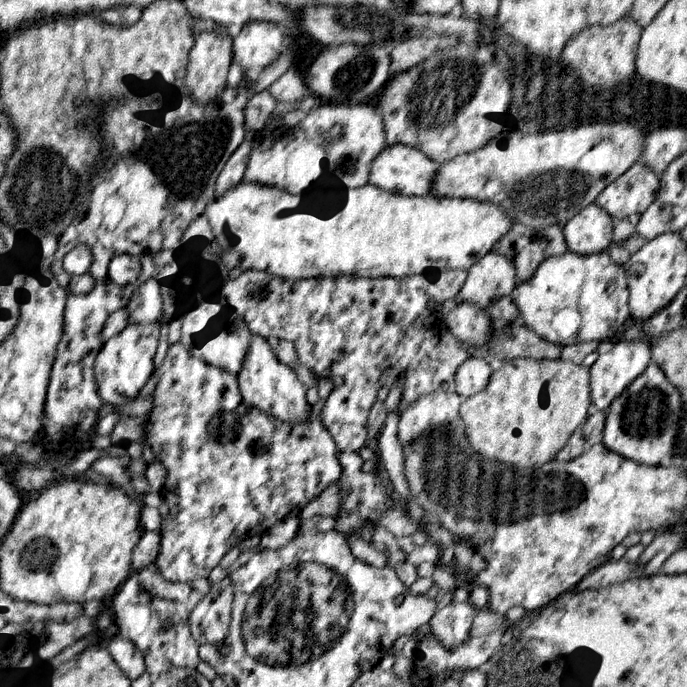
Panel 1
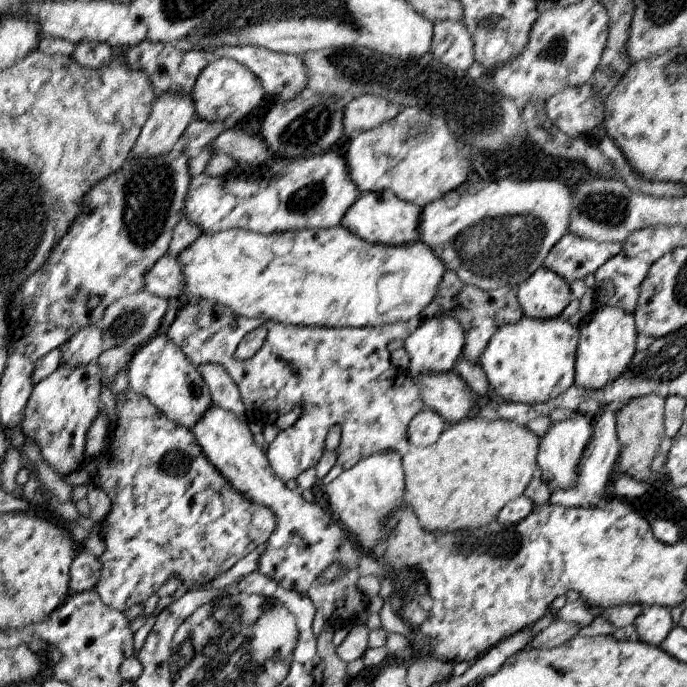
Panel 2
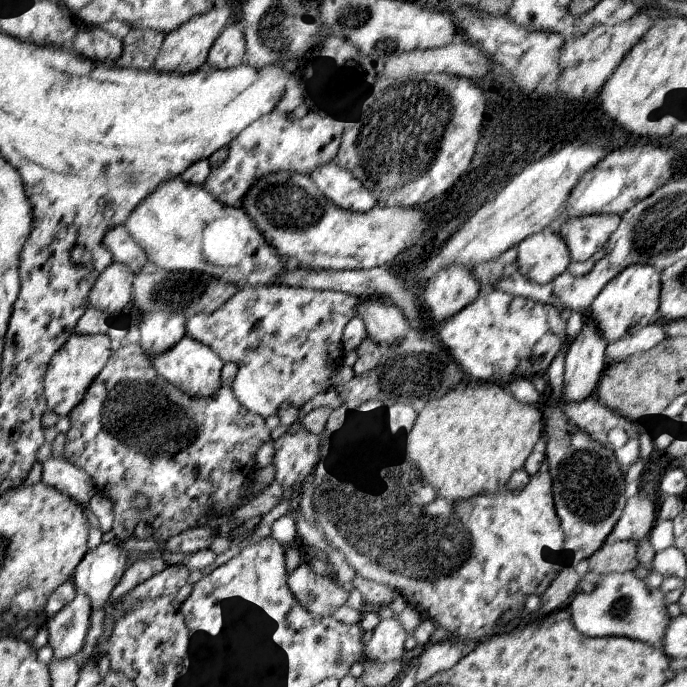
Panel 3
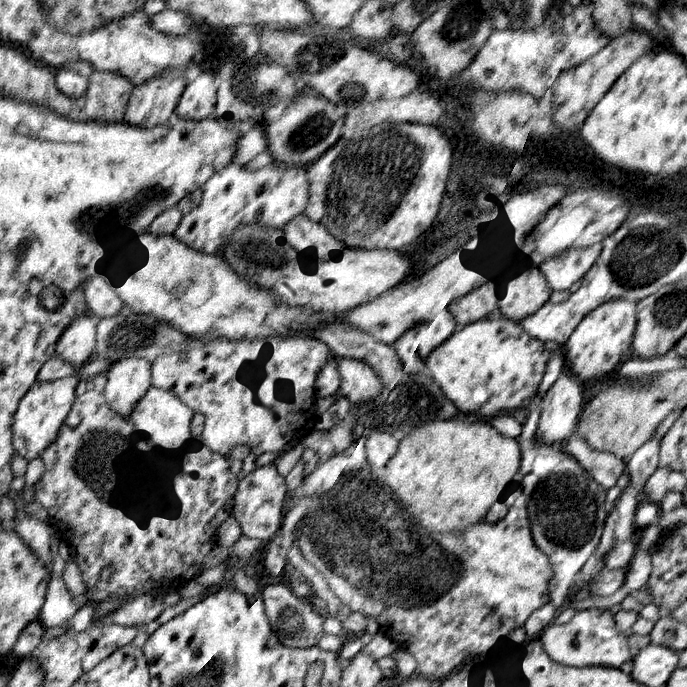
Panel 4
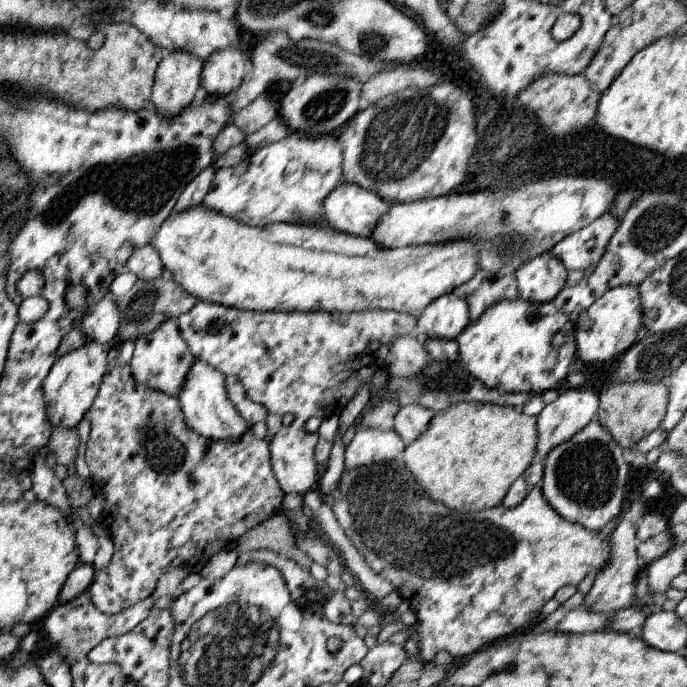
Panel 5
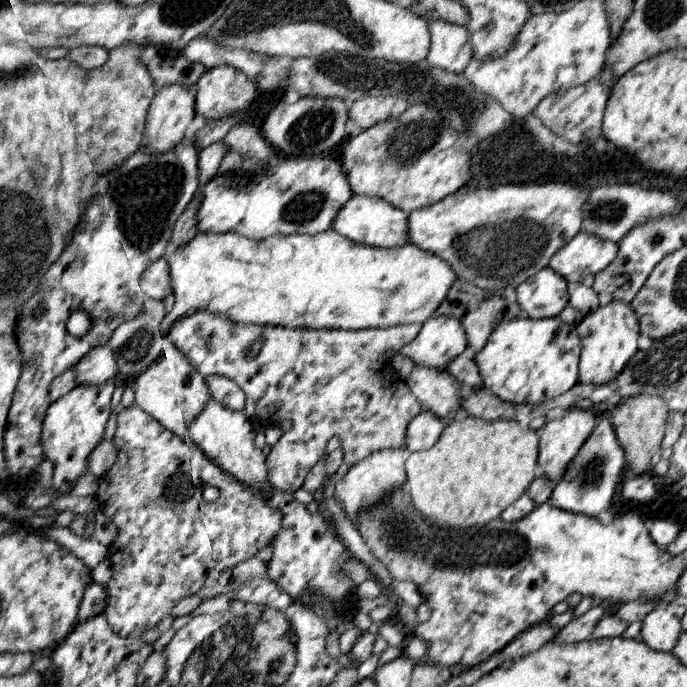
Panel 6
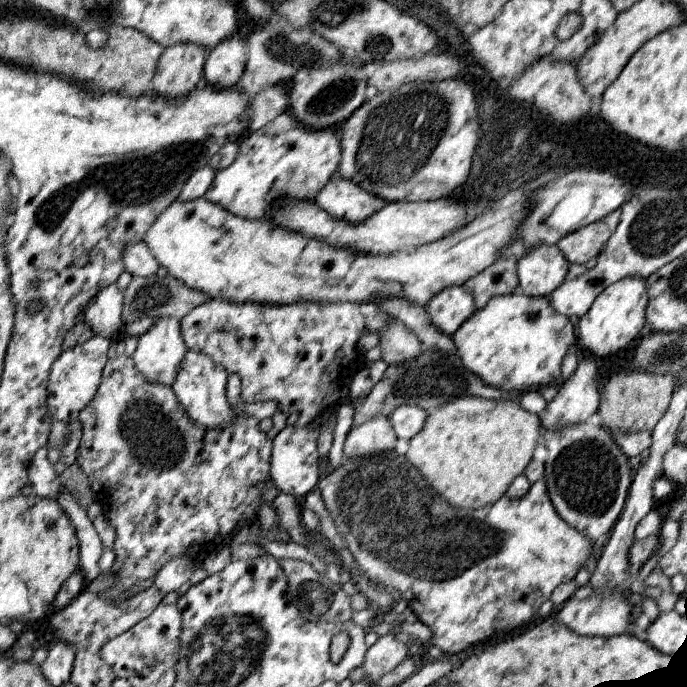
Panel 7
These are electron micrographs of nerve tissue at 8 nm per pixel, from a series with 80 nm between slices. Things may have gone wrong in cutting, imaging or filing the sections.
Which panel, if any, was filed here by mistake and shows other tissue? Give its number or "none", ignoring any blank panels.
none

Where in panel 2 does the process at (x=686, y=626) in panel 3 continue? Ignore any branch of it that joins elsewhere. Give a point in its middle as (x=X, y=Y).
(x=653, y=626)

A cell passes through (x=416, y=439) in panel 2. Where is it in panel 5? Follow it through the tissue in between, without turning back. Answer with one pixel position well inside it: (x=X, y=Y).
(x=412, y=422)

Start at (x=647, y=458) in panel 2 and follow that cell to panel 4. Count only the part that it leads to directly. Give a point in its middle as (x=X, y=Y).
(x=620, y=421)

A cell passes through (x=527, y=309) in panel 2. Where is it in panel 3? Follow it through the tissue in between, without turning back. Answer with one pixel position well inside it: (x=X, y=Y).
(x=542, y=257)

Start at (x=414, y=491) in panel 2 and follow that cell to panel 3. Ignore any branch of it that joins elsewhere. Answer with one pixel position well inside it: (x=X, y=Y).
(x=469, y=443)

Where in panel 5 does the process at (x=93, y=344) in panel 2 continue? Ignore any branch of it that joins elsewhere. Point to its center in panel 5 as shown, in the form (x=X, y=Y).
(x=103, y=321)

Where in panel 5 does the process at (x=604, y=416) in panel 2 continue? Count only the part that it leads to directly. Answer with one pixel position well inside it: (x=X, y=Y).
(x=586, y=478)

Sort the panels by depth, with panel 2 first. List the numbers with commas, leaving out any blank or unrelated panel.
2, 6, 1, 5, 7, 4, 3

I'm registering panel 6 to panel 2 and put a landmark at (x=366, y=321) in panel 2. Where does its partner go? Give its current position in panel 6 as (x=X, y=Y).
(x=368, y=327)

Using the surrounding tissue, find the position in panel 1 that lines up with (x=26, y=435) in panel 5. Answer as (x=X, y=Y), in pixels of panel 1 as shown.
(x=83, y=411)

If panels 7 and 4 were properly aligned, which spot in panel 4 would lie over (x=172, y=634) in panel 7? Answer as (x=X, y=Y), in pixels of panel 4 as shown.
(x=135, y=677)

